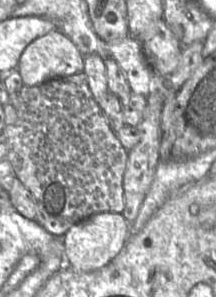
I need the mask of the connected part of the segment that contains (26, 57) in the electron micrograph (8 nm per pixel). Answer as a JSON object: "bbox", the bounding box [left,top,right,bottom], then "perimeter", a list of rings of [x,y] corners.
{"bbox":[16,29,84,86],"perimeter":[[[56,29],[26,47],[16,70],[25,86],[37,86],[83,72],[84,58],[70,38]]]}

